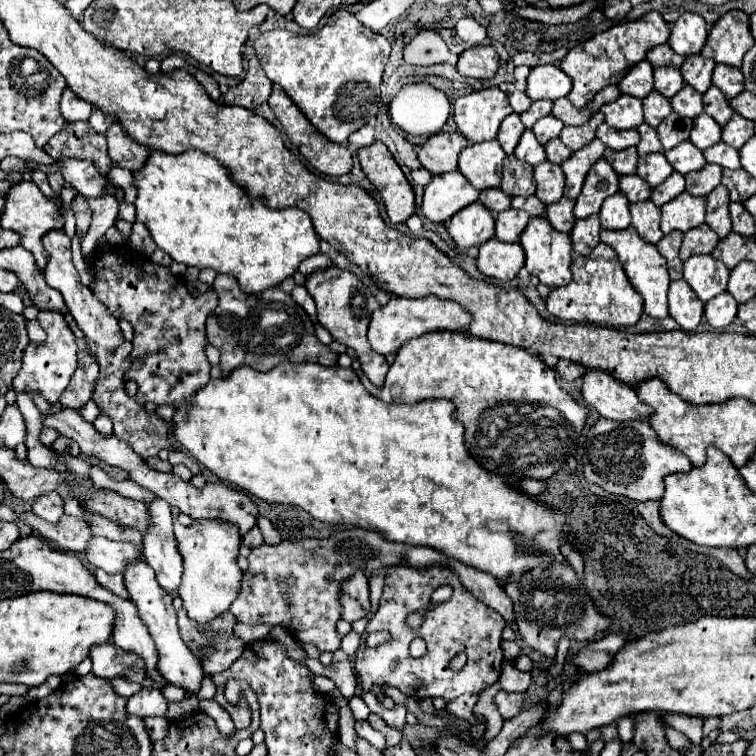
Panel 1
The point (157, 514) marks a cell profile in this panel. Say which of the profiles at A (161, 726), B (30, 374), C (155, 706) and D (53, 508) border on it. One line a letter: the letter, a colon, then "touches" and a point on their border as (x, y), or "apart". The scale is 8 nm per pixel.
A: apart
B: apart
C: apart
D: apart

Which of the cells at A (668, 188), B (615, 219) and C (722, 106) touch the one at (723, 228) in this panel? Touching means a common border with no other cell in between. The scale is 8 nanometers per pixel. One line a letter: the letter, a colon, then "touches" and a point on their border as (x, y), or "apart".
A: apart
B: apart
C: apart

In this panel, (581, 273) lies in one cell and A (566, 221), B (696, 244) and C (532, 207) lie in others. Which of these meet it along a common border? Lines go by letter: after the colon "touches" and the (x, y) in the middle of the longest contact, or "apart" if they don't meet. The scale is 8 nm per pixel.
A: apart
B: apart
C: apart

